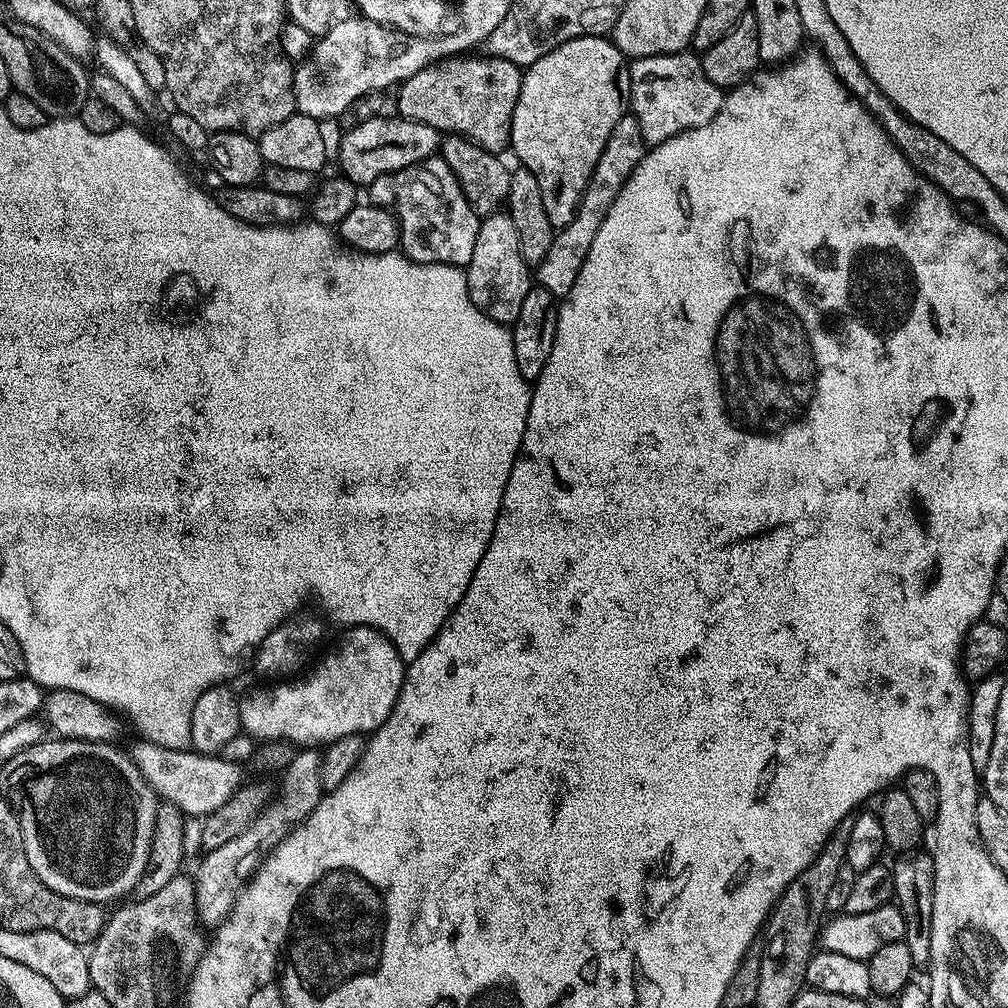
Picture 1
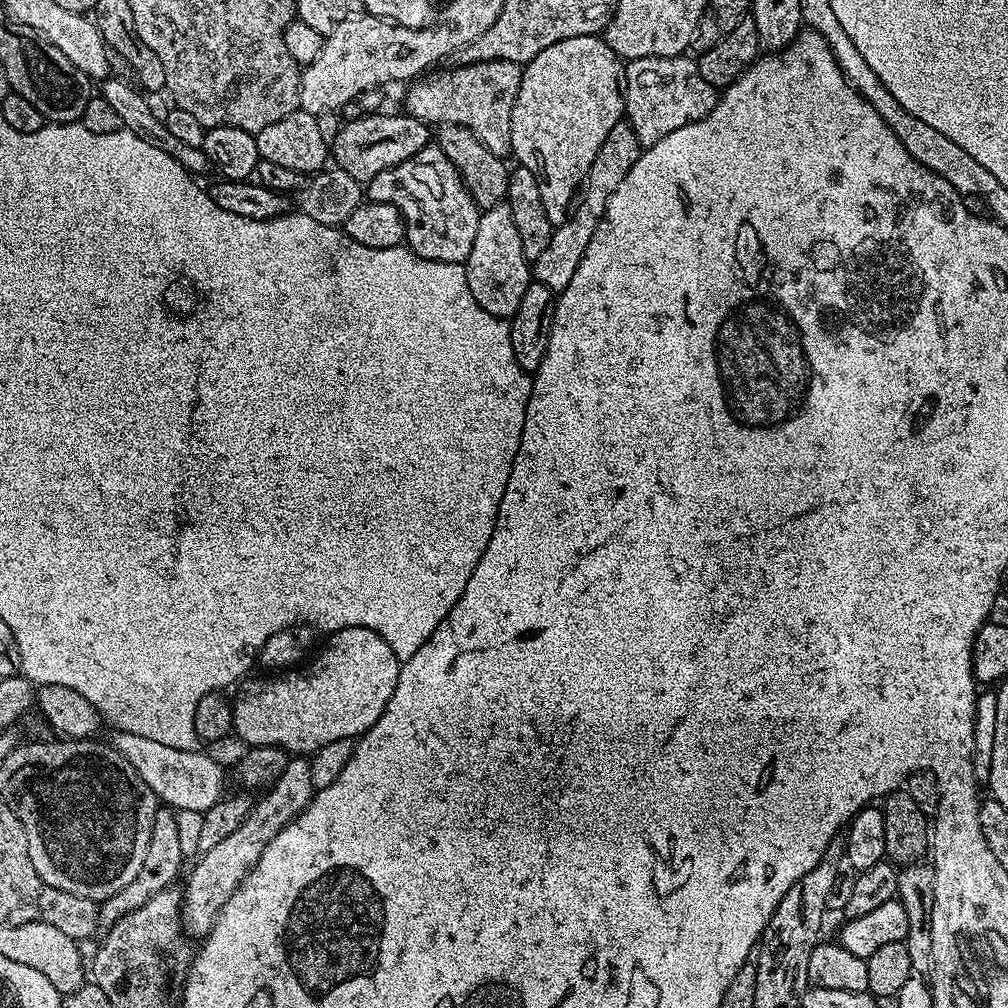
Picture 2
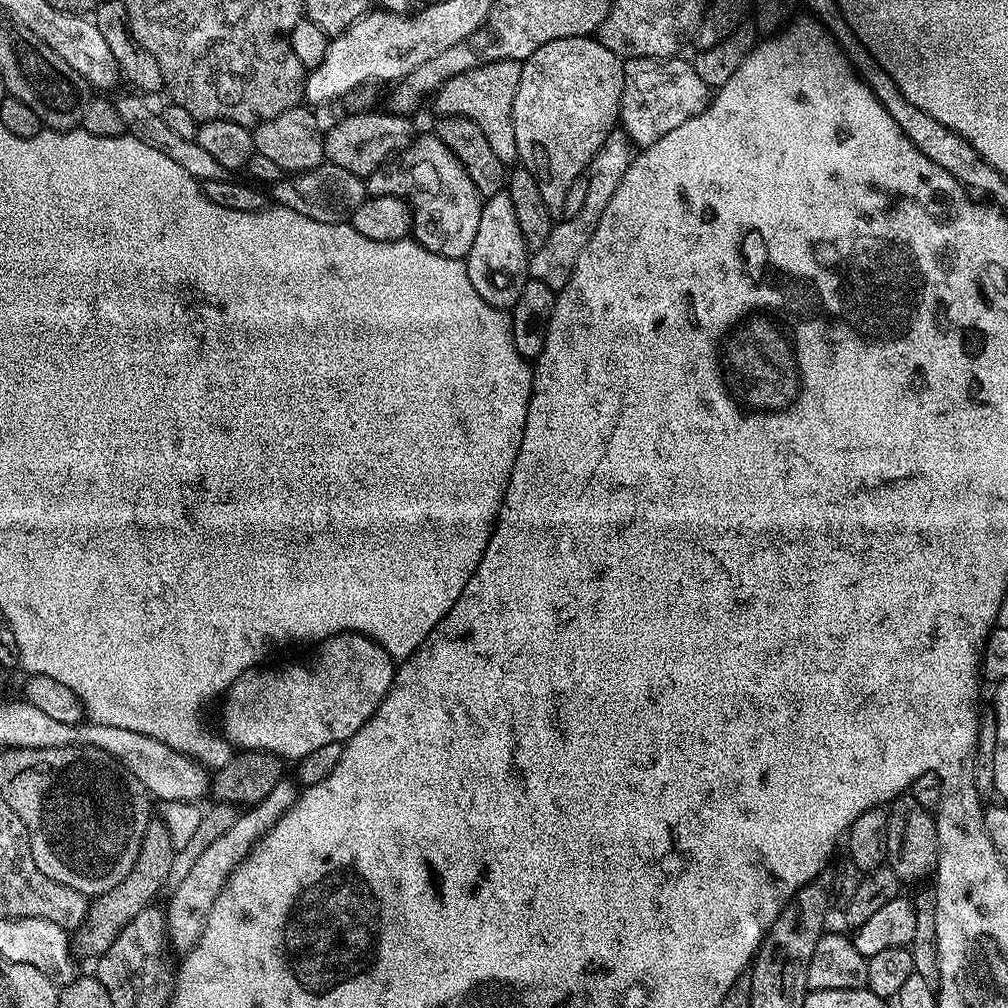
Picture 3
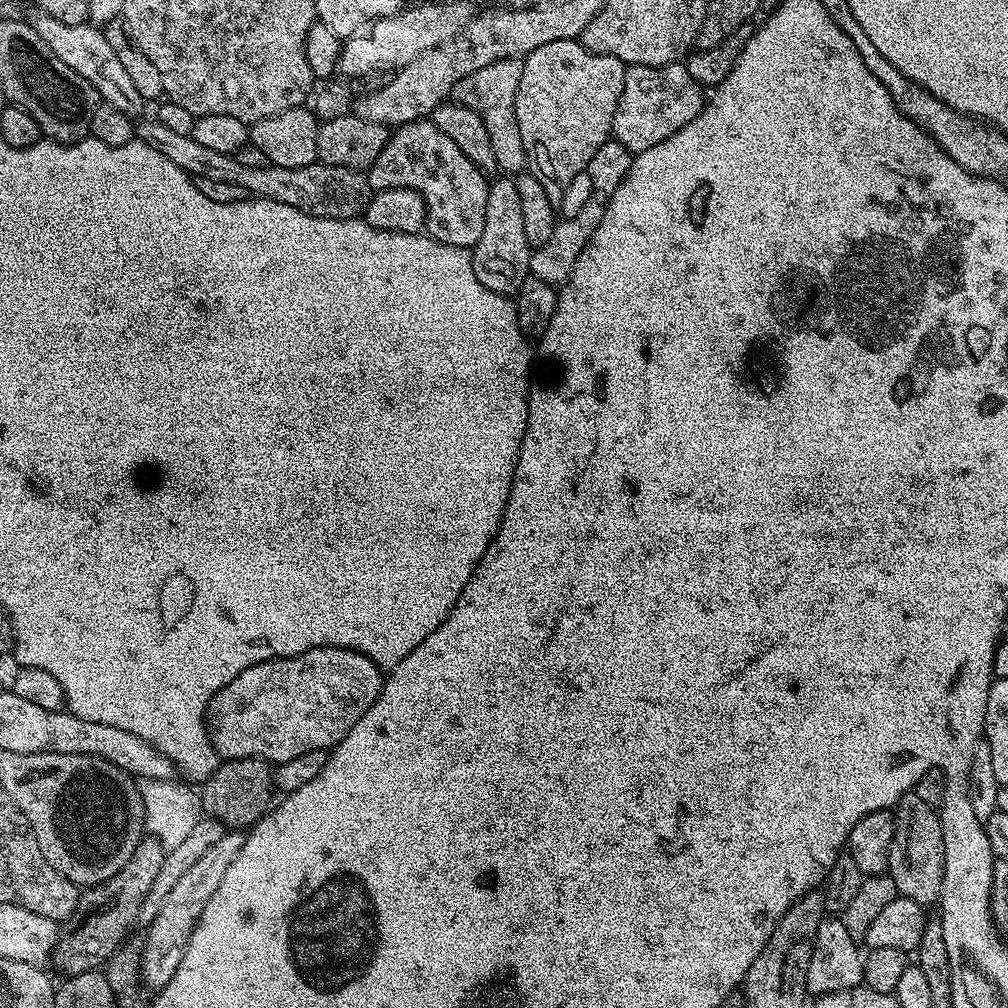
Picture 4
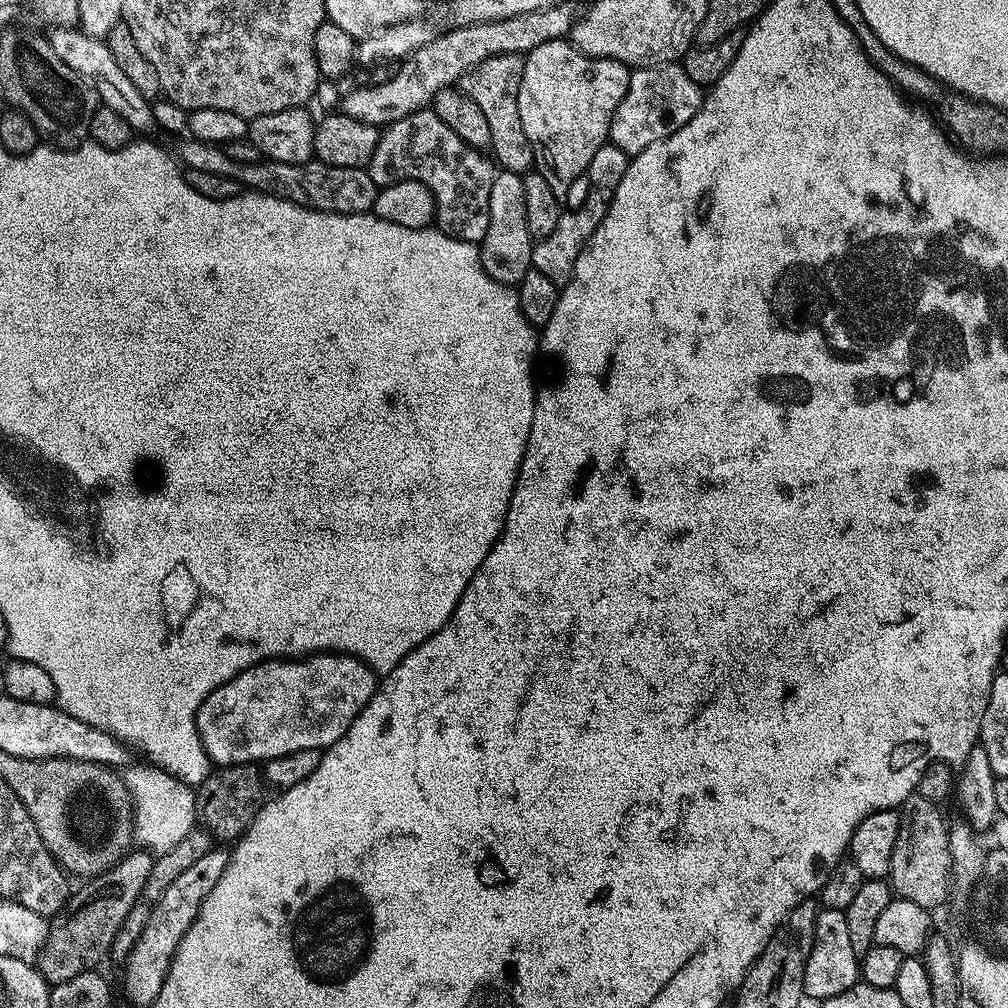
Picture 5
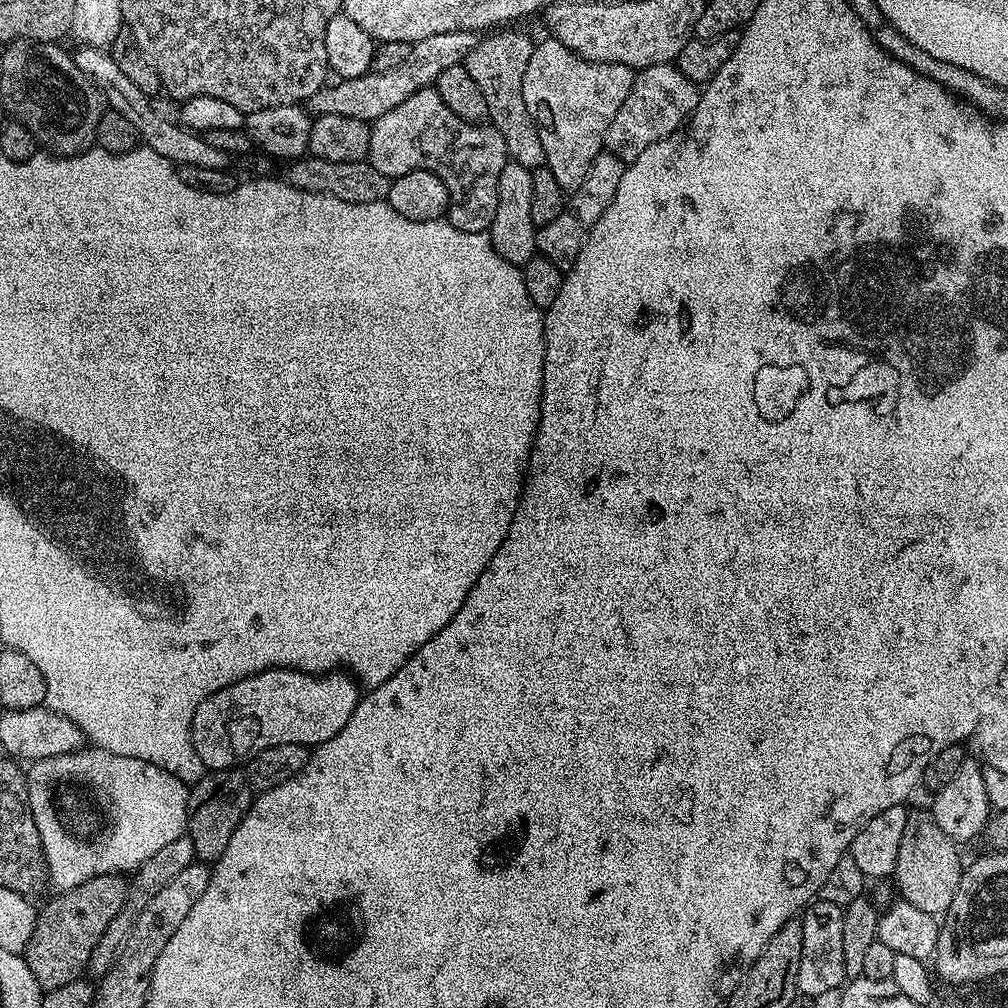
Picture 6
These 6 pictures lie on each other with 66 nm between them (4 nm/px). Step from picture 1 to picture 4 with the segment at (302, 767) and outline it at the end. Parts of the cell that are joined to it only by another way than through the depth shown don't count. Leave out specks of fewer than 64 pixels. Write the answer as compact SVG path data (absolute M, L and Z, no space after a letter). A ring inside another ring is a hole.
M225 831L224 836L218 838L218 842L214 842L214 846L210 846L210 850L206 850L206 854L202 854L202 858L198 858L198 862L190 866L190 871L170 889L166 902L162 902L162 910L158 910L158 914L154 914L147 925L148 933L140 948L140 978L145 989L159 990L166 986L166 982L170 982L170 978L174 978L174 970L178 970L178 962L182 960L184 947L202 910L206 910L206 902L210 902L214 890L218 890L222 874L226 874L230 862L238 858L238 850L242 850L244 838L243 831Z

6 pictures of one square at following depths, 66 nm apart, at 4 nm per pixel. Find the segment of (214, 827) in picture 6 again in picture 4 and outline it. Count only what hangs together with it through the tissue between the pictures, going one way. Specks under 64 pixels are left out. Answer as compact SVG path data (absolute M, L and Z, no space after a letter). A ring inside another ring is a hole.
M251 756L217 763L214 774L203 781L198 795L205 817L217 820L228 830L248 830L259 822L265 812L269 811L273 803L272 792L274 793L273 765L267 760Z

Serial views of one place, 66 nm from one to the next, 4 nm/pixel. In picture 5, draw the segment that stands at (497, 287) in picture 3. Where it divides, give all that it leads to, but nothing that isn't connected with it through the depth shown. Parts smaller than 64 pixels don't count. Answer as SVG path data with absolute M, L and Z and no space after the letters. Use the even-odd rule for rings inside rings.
M497 171L494 186L490 186L490 226L486 230L480 249L480 261L486 274L499 284L519 285L520 279L532 267L533 238L526 226L526 190L519 172Z

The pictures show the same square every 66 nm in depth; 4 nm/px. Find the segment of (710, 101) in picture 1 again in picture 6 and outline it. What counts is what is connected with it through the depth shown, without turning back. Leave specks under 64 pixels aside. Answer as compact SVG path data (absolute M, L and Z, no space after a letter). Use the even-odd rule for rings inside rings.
M672 64L639 69L630 86L630 94L626 94L626 102L622 102L618 114L614 114L614 122L610 122L610 130L604 139L607 151L625 162L638 158L646 146L678 131L680 125L691 117L700 93L698 85L690 82L690 78Z

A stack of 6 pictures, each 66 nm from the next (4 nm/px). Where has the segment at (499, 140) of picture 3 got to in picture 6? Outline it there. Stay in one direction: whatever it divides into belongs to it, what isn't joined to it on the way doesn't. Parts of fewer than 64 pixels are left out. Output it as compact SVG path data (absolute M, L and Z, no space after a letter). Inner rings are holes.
M496 30L485 35L462 63L486 102L487 119L502 136L509 161L531 170L544 164L544 147L539 131L526 110L526 102L522 102L522 74L526 70L526 62L530 62L534 40L520 32L508 31L512 30Z

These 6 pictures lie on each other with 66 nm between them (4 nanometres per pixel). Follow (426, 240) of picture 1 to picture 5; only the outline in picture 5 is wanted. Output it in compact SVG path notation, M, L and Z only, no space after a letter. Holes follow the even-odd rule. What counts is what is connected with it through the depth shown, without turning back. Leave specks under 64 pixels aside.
M427 107L387 125L381 131L380 141L372 155L372 163L367 169L377 186L393 184L399 180L417 180L425 184L436 199L435 227L447 236L479 245L490 226L490 186L494 186L498 171L497 165L484 155L481 149L465 144L462 138L458 138L458 134L454 134L454 130L450 130L450 126L446 126L446 122L442 122L442 118L438 118L438 114L431 107Z

